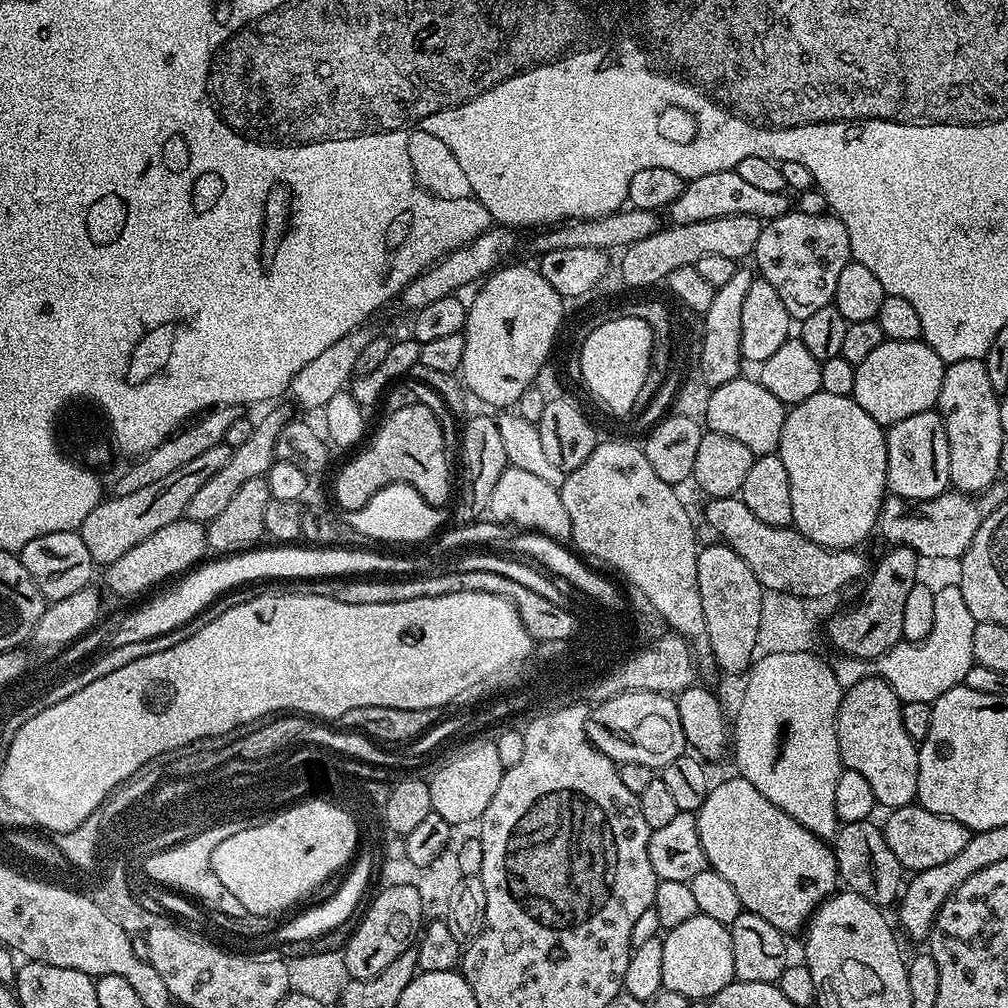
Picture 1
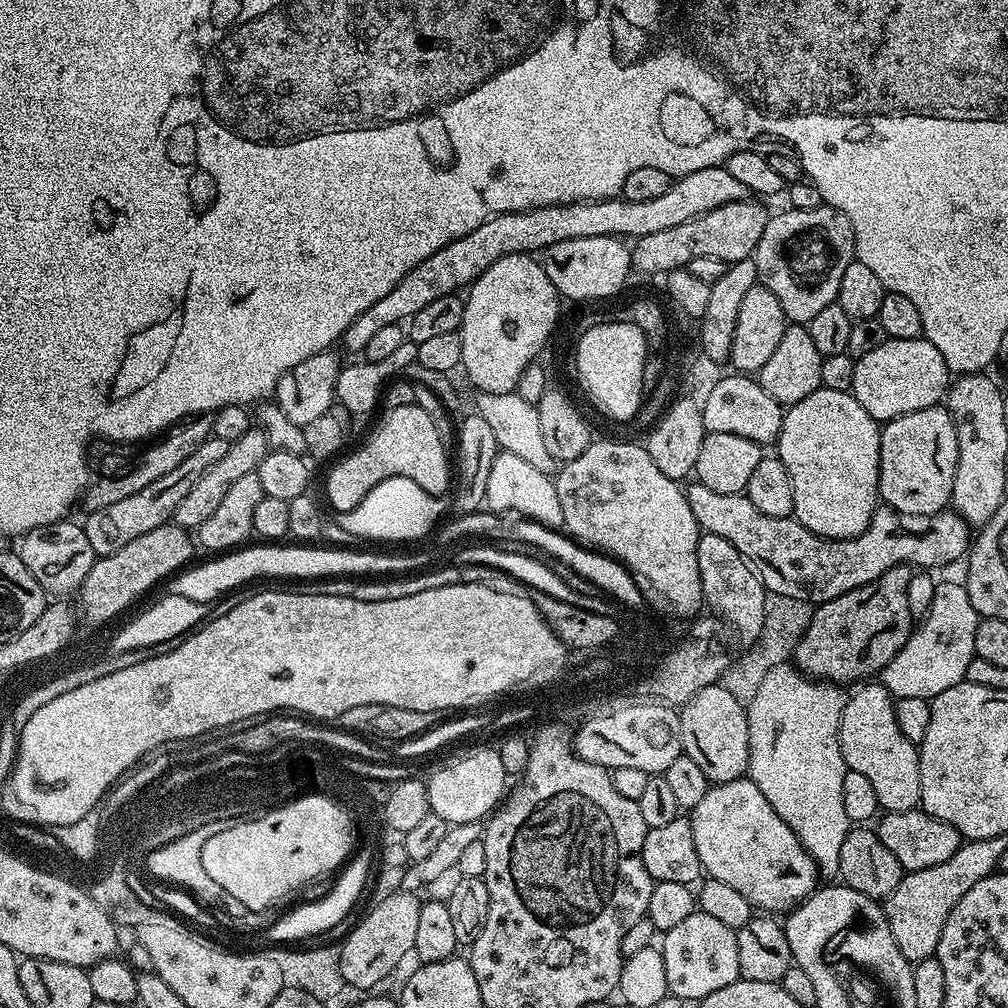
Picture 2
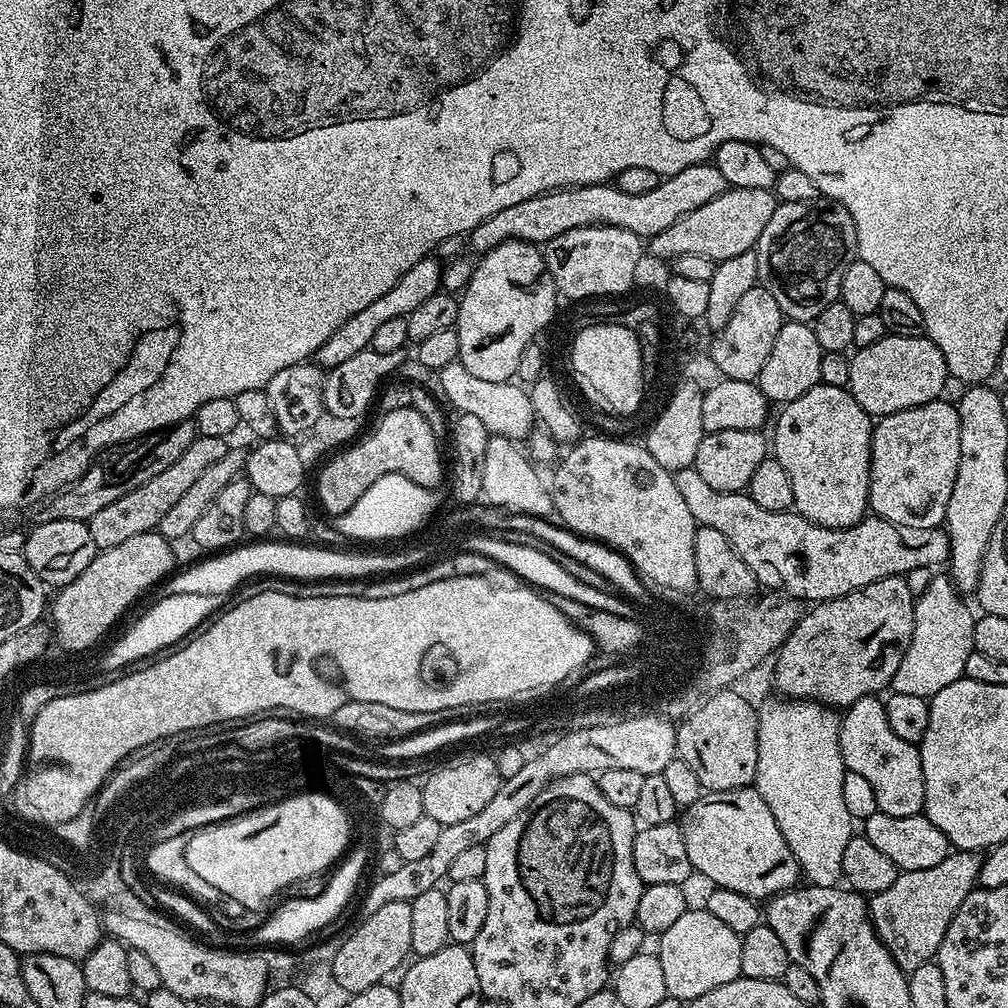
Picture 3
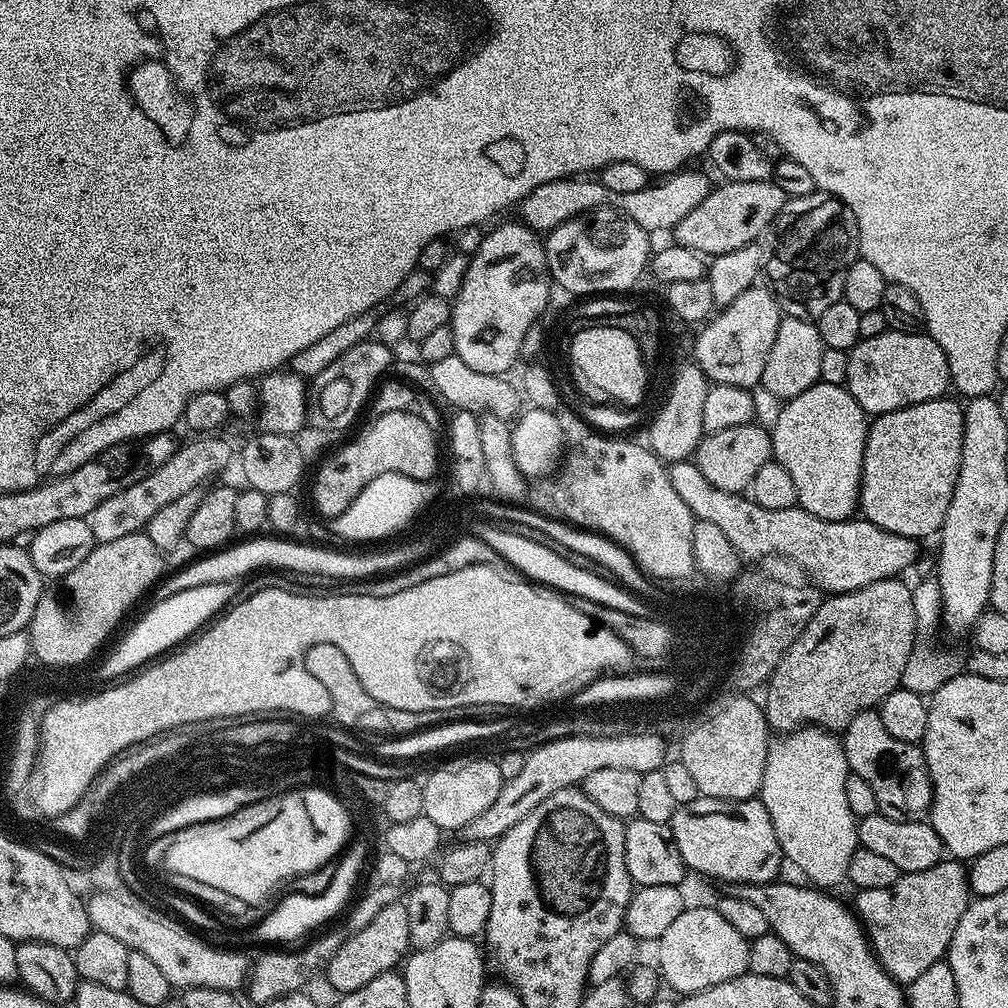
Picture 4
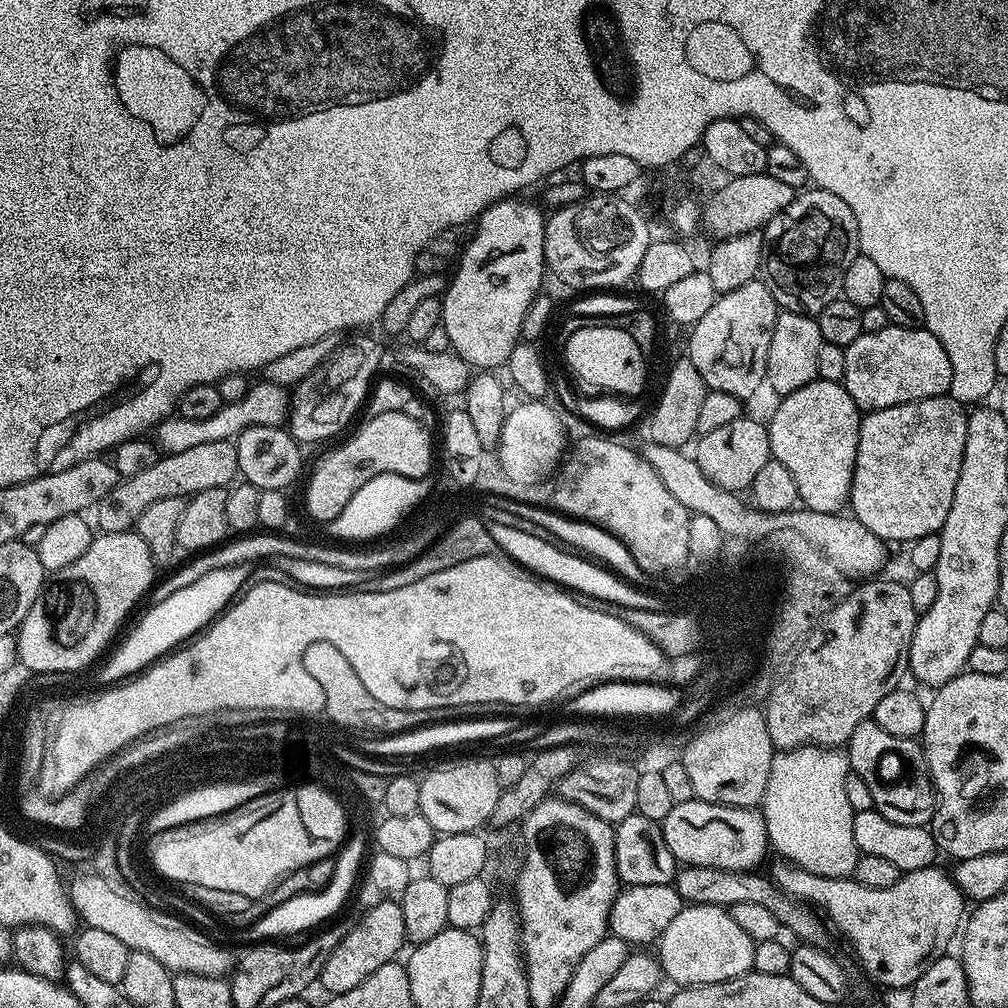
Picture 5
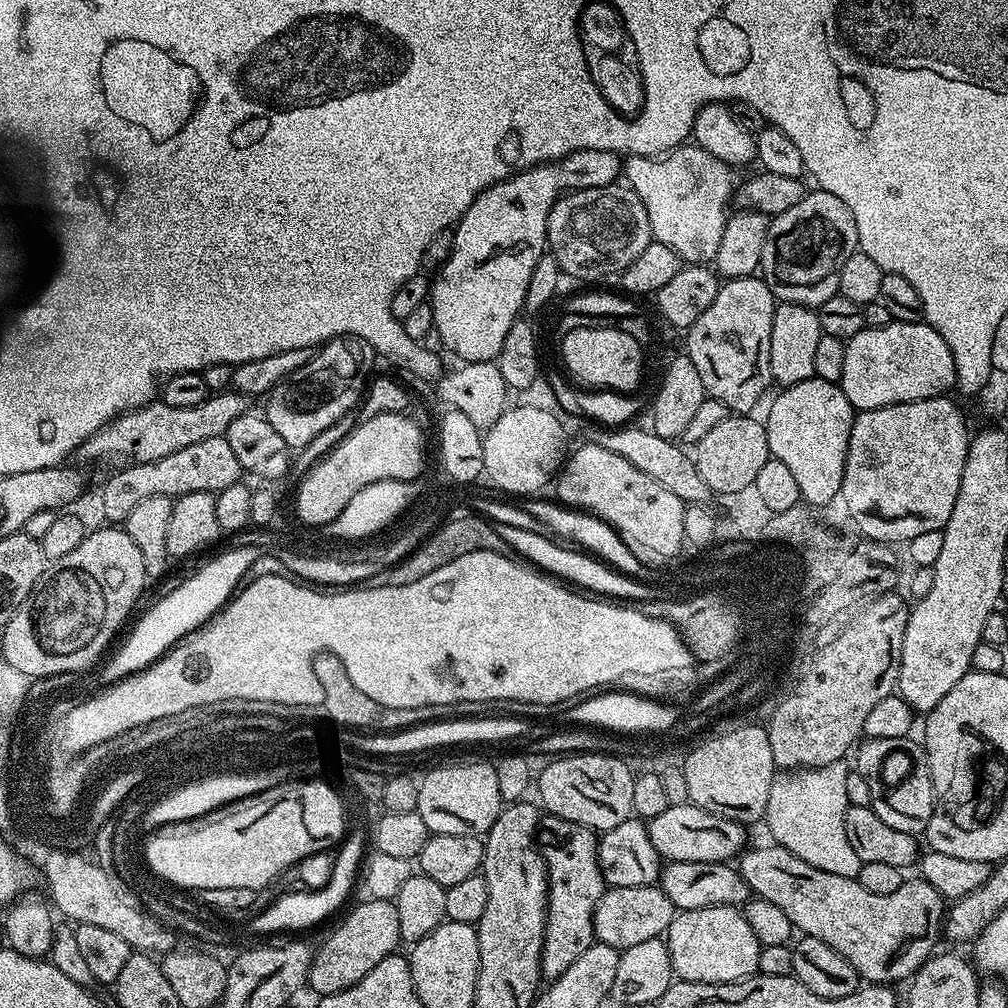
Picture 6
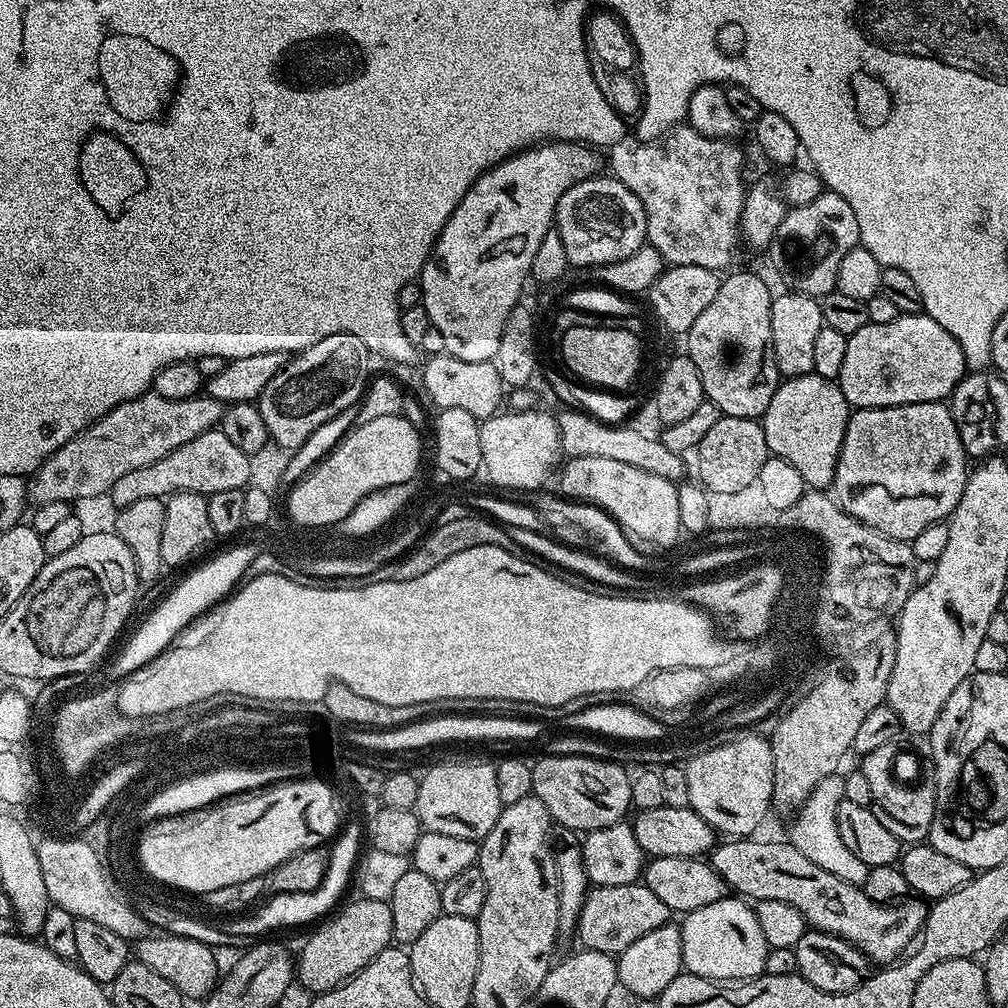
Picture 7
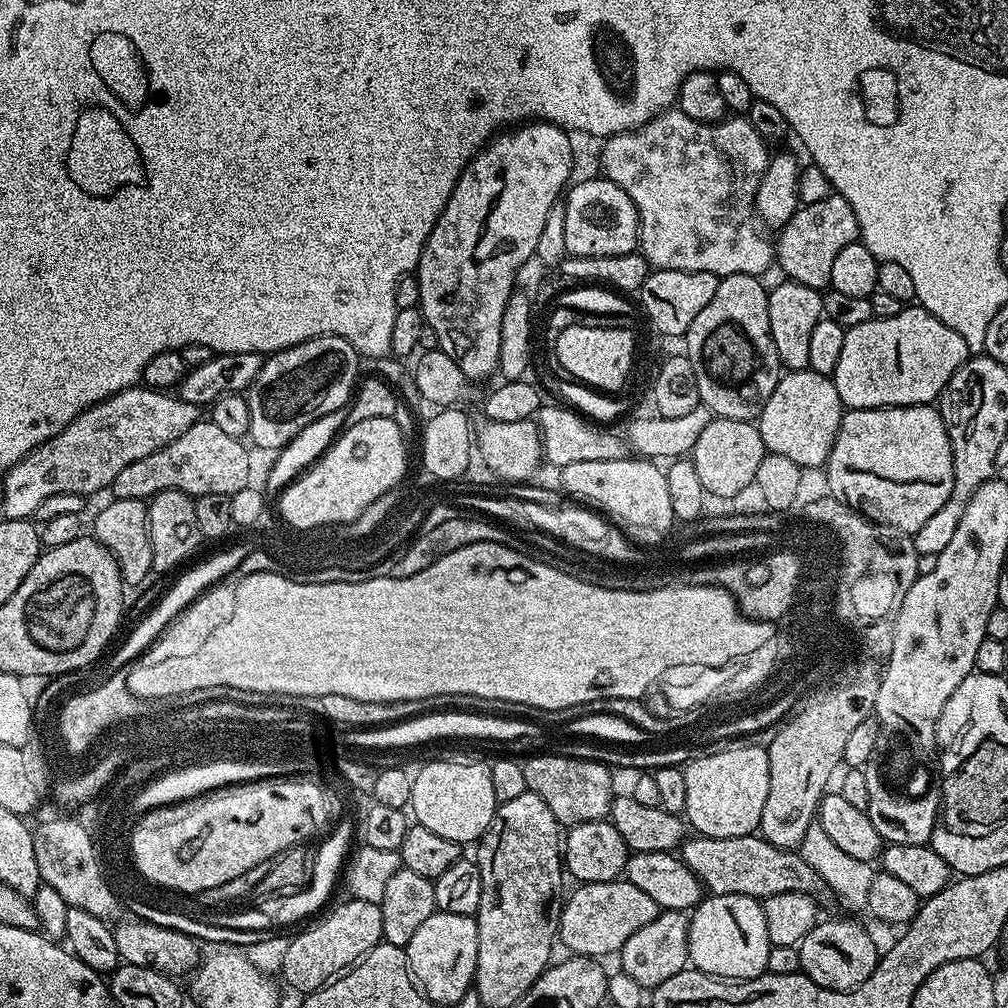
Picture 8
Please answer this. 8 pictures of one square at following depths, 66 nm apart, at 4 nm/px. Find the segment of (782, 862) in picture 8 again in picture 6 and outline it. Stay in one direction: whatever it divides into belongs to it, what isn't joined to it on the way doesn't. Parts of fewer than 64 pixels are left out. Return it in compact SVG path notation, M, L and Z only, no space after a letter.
M749 847L739 857L738 867L749 893L766 902L774 902L774 906L778 906L778 910L790 918L797 933L818 938L826 942L826 946L838 950L838 954L842 954L842 958L854 966L861 981L889 986L899 985L899 980L911 981L912 975L933 955L935 948L932 947L942 940L946 901L938 890L934 890L934 886L930 886L930 882L908 878L902 886L898 886L898 890L894 890L894 894L870 894L859 879L842 878L842 874L826 874L826 870L818 870L818 866L810 866L810 862L802 862L802 858L790 854L790 850L771 847Z

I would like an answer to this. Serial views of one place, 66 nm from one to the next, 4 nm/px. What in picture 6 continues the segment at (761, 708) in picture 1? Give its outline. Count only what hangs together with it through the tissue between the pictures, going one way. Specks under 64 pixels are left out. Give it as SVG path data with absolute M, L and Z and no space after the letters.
M844 760L834 762L821 768L802 768L784 770L775 776L770 786L770 798L766 802L763 819L768 820L768 832L781 848L790 850L802 862L810 862L810 866L818 866L818 870L826 870L826 874L842 874L842 878L856 878L860 875L860 859L854 854L850 842L846 842L846 810L849 802L846 798L846 778L850 768Z

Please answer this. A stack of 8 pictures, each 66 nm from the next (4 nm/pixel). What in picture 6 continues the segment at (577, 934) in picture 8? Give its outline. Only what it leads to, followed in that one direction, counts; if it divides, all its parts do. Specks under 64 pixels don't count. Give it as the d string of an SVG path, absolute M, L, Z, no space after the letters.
M656 884L608 888L598 902L592 919L595 939L606 946L621 950L639 946L642 942L659 940L674 922L678 909Z

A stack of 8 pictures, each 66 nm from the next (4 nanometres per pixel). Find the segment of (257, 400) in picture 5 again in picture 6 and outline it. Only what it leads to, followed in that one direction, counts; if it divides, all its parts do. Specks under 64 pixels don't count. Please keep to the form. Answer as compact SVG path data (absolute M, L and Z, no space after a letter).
M235 390L217 391L198 406L166 406L162 402L153 402L117 417L95 432L78 449L78 456L84 460L124 460L120 462L137 464L167 458L169 454L178 454L178 450L186 450L186 446L194 446L194 442L224 436L234 418L249 408L249 397Z

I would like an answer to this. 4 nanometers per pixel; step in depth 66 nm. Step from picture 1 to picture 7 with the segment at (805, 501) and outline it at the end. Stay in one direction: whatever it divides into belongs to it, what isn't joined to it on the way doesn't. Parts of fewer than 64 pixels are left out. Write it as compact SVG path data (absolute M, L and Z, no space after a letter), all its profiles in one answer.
M815 374L785 379L766 406L762 423L768 451L782 458L802 474L805 485L812 490L824 490L831 485L836 473L838 454L850 415L850 406L839 383Z

